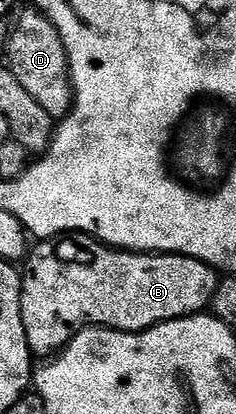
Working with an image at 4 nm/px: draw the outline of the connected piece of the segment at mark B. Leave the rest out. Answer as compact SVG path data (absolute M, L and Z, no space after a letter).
M59 234L37 243L38 247L31 249L24 258L21 267L22 295L20 296L20 308L24 320L24 332L28 336L31 355L38 360L46 360L57 355L65 348L74 337L82 330L91 328L105 328L108 330L122 330L125 334L140 334L143 330L159 326L162 322L171 322L177 318L190 318L193 314L201 314L209 307L210 301L216 296L216 288L220 281L219 271L207 262L201 262L195 258L189 258L183 254L159 254L157 252L139 252L136 250L117 250L114 246L108 246L105 242L91 238L88 234Z

